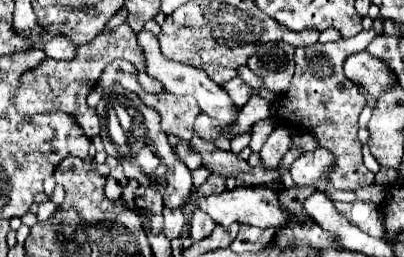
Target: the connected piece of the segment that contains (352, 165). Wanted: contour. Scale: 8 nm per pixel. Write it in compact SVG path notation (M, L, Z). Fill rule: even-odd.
M376 18L370 30L362 30L354 38L340 40L338 44L316 44L308 48L296 48L296 74L292 80L292 116L276 112L278 120L286 128L298 128L300 132L312 132L320 140L322 148L328 148L336 156L336 168L330 172L332 186L346 192L356 192L360 186L374 182L374 174L362 162L362 144L358 140L358 116L366 106L364 96L356 84L342 72L342 64L350 54L362 52L368 44L384 32L384 18Z

